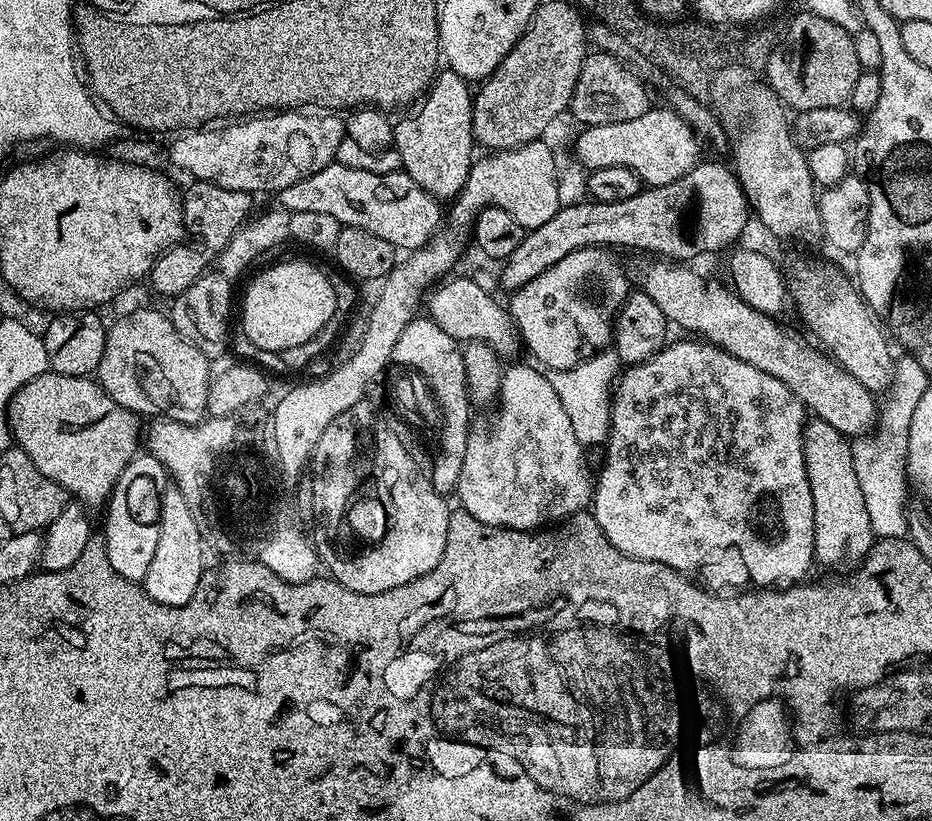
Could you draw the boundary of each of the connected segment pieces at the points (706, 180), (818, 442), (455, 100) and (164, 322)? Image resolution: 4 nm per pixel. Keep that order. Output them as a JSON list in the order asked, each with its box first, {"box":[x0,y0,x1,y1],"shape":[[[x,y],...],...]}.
[{"box":[501,162,750,290],"shape":[[[701,162],[682,178],[657,188],[645,187],[634,194],[634,198],[626,198],[622,202],[565,203],[554,218],[546,222],[546,226],[525,231],[522,242],[518,242],[518,250],[503,261],[501,282],[508,290],[526,286],[526,282],[538,278],[538,274],[550,270],[554,262],[560,262],[566,254],[578,248],[641,248],[644,252],[656,252],[652,254],[673,262],[692,262],[695,256],[720,252],[727,244],[735,245],[735,240],[748,224],[748,216],[750,220],[750,205],[740,185],[740,177],[725,164]]]},{"box":[804,419,874,565],"shape":[[[809,419],[804,425],[804,457],[814,498],[815,563],[855,565],[872,548],[874,533],[866,498],[862,498],[862,486],[858,486],[858,474],[854,474],[849,437],[834,430],[825,420]]]},{"box":[392,70,474,202],"shape":[[[451,70],[437,71],[428,91],[419,101],[420,109],[405,120],[395,121],[392,130],[392,144],[401,155],[401,169],[441,202],[451,201],[460,195],[474,163],[473,99],[469,81]]]},{"box":[98,308,214,424],"shape":[[[140,308],[137,312],[132,312],[129,316],[124,316],[121,320],[114,321],[107,329],[106,346],[102,350],[102,362],[98,369],[98,383],[100,387],[104,389],[104,393],[106,393],[115,404],[122,406],[126,410],[143,414],[145,417],[148,415],[148,418],[167,418],[169,420],[177,420],[183,424],[199,424],[205,419],[206,413],[208,412],[208,389],[214,375],[214,368],[211,368],[208,364],[211,364],[209,357],[204,356],[202,350],[198,350],[194,347],[185,336],[178,334],[178,330],[172,324],[171,315],[164,313],[163,316],[156,308]]]}]

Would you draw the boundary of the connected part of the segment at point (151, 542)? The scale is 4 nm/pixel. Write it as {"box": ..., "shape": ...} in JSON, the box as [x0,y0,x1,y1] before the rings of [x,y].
{"box":[102,454,161,581],"shape":[[[137,454],[122,470],[122,474],[116,480],[116,487],[112,489],[112,495],[106,505],[108,518],[104,522],[102,539],[106,546],[106,554],[110,558],[110,566],[122,574],[127,580],[143,581],[146,570],[150,570],[150,561],[154,559],[154,550],[158,550],[159,527],[155,523],[143,524],[136,517],[132,504],[128,501],[128,491],[136,484],[136,479],[142,476],[161,475],[160,463],[150,454]]]}

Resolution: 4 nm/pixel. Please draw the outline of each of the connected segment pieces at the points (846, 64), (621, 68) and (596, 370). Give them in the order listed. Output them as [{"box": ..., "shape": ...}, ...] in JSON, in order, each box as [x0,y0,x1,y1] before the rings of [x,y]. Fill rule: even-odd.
[{"box":[767,10,862,112],"shape":[[[807,10],[801,12],[801,16],[793,15],[788,20],[787,31],[768,55],[767,87],[773,88],[774,82],[778,82],[778,86],[790,86],[790,94],[794,92],[804,94],[804,100],[796,100],[787,105],[789,109],[796,112],[809,112],[819,108],[839,108],[847,105],[862,75],[858,54],[855,53],[853,33],[842,30],[842,26],[834,26],[834,22],[828,22],[826,18],[818,18],[818,14]]]},{"box":[571,50,650,125],"shape":[[[592,50],[585,55],[582,70],[578,74],[578,82],[574,86],[571,115],[581,120],[581,125],[609,124],[610,122],[630,122],[630,118],[638,118],[646,114],[650,107],[648,92],[644,84],[631,72],[625,61],[617,60],[606,52]]]},{"box":[551,350,618,445],"shape":[[[605,350],[551,377],[552,385],[556,387],[556,393],[562,402],[562,410],[566,410],[566,418],[570,418],[570,426],[574,426],[574,434],[582,442],[593,440],[594,443],[603,445],[608,439],[608,423],[612,417],[610,389],[618,376],[616,364],[618,365],[617,357]]]}]

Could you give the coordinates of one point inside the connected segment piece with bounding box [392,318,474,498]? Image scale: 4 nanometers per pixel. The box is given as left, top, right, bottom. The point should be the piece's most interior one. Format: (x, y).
(424, 343)

